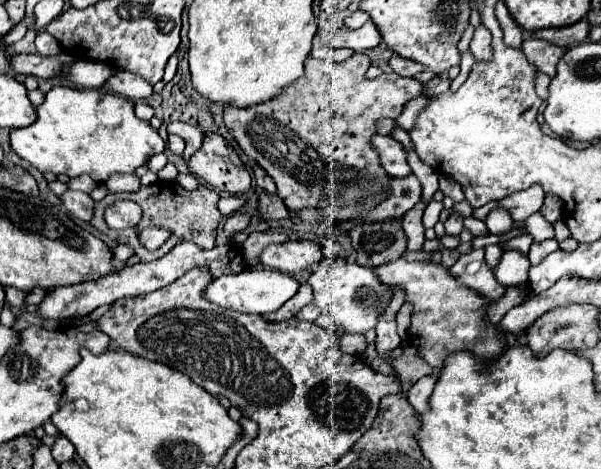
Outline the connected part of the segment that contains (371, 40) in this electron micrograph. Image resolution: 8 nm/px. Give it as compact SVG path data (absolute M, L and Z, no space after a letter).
M366 21L360 29L356 31L348 31L348 29L338 29L336 33L332 35L324 35L322 31L318 33L322 43L328 45L330 49L336 49L336 47L348 47L356 53L362 53L362 51L368 51L368 49L374 49L382 43L382 35L378 31L378 27L372 23L372 21Z

